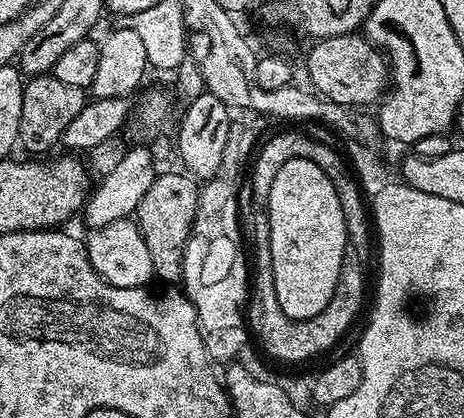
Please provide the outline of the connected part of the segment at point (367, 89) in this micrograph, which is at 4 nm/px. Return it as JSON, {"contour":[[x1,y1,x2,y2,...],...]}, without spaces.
{"contour":[[359,33,330,36,311,43,306,67,311,89,321,98,337,102,349,108,368,106,385,93,390,71,385,55]]}

